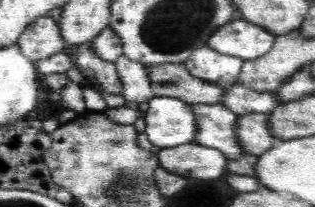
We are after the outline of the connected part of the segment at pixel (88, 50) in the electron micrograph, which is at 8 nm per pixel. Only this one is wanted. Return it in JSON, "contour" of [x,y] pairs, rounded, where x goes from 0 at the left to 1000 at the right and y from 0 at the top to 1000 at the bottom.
{"contour":[[[289,203],[248,222],[241,256],[244,329],[276,353],[333,444],[378,454],[387,444],[387,386],[362,300],[327,290],[289,227]]]}

